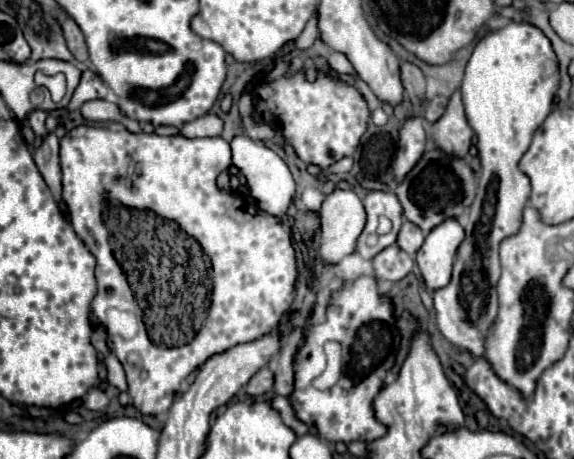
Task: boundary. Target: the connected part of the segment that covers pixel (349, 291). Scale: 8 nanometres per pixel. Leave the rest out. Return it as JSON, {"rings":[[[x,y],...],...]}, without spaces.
{"rings":[[[358,278],[354,284],[342,286],[332,294],[330,306],[326,310],[326,322],[314,326],[314,330],[306,336],[304,346],[298,352],[322,352],[322,370],[324,370],[324,344],[328,340],[336,340],[342,344],[344,354],[352,354],[352,344],[354,336],[364,324],[370,322],[382,322],[382,324],[392,324],[392,314],[390,314],[390,300],[380,298],[376,292],[376,280],[374,278]]]}

